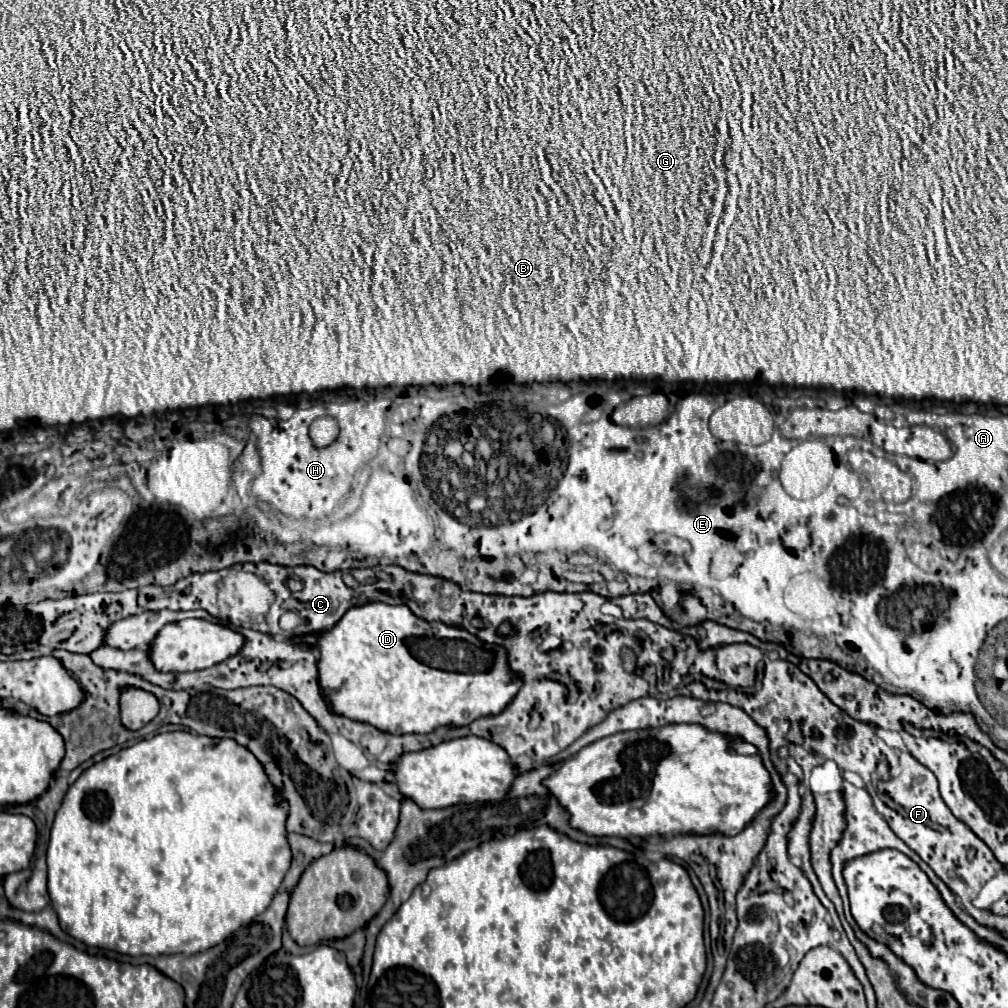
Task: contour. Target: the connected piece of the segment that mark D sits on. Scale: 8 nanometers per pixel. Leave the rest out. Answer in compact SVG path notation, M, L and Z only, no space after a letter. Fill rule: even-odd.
M370 602L364 606L354 606L350 608L344 618L330 630L324 632L318 640L318 650L320 650L320 658L318 658L318 678L320 678L320 688L322 694L330 706L332 712L348 716L352 720L358 722L368 722L372 726L376 726L382 732L388 734L430 734L440 726L452 726L452 728L460 728L460 726L468 726L470 722L474 722L480 716L496 716L500 714L516 696L516 692L520 690L522 680L514 678L514 670L508 666L508 658L506 658L506 650L504 648L494 648L494 644L484 644L478 636L472 636L470 632L464 632L464 628L456 628L456 626L446 626L444 622L426 622L420 620L406 604L382 604L382 602Z

